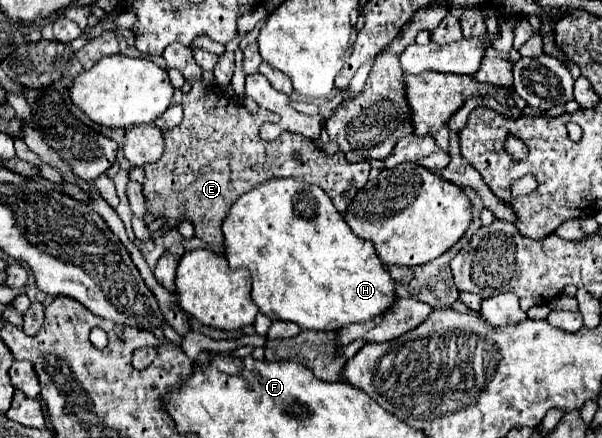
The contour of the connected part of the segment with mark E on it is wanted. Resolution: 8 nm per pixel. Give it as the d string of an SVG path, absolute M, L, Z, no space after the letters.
M174 42L164 50L162 58L166 60L168 68L176 68L186 78L186 82L192 84L192 90L188 94L184 94L184 98L182 98L182 106L184 106L182 124L164 132L166 150L164 150L162 158L154 164L144 166L144 172L146 172L144 196L148 200L148 212L154 216L164 216L170 228L176 228L182 220L190 220L194 224L196 236L200 240L204 240L212 246L220 246L224 242L222 222L224 222L228 210L232 208L234 200L238 200L244 192L252 190L258 184L264 184L272 178L294 178L294 180L318 184L330 196L336 210L340 214L344 214L344 208L348 208L348 204L352 204L352 196L356 196L356 192L360 188L364 188L364 184L368 182L368 172L370 172L368 162L356 162L356 164L348 162L342 152L338 152L336 156L326 156L312 140L308 140L300 134L284 130L272 142L262 140L260 126L264 122L278 122L278 116L268 110L262 110L262 108L258 110L258 114L250 114L240 102L226 98L226 96L218 96L216 86L204 86L202 70L196 64L192 50L188 46Z

